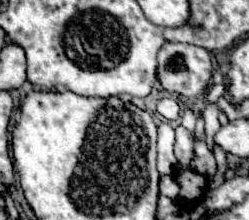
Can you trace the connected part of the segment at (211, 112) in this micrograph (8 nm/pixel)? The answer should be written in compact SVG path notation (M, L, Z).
M207 103L204 110L206 144L212 150L214 145L214 135L220 129L221 125L218 120L219 108L217 104Z

